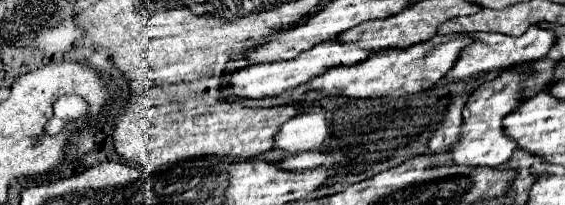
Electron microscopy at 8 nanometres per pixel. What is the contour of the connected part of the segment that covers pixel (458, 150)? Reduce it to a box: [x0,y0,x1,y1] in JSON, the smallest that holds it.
[445,69,523,167]

